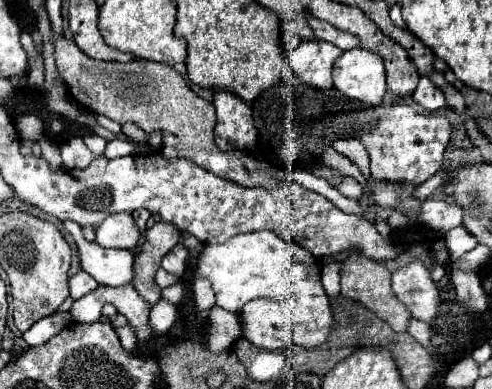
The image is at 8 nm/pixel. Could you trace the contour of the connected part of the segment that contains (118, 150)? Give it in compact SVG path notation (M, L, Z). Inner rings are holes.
M109 140L105 146L105 158L117 158L117 156L127 156L133 152L147 152L149 146L141 146L141 144L129 144L125 140Z

